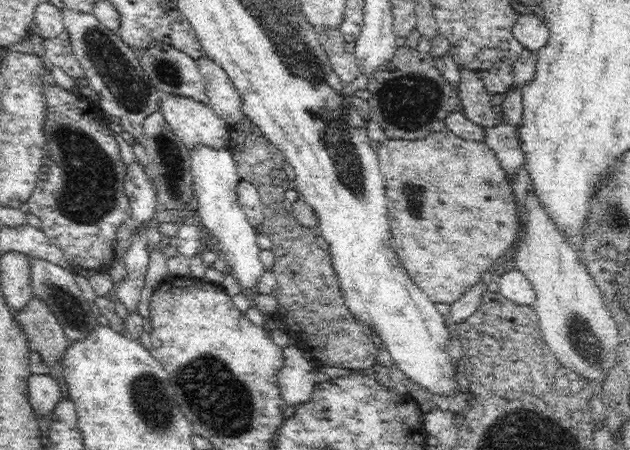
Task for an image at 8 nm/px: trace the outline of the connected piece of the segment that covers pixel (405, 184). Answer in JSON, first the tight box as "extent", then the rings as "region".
{"extent":[375,130,519,305],"region":[[[446,130],[444,133],[432,133],[421,140],[402,140],[387,137],[384,142],[380,143],[380,146],[376,146],[375,150],[379,155],[380,169],[387,177],[390,226],[392,232],[394,232],[392,241],[394,241],[396,252],[400,255],[400,259],[404,261],[406,269],[412,273],[415,282],[432,297],[432,300],[450,305],[454,304],[462,294],[466,293],[470,286],[474,286],[478,280],[481,280],[482,274],[486,272],[488,267],[492,266],[497,257],[508,252],[517,238],[519,220],[515,199],[512,194],[511,184],[506,179],[506,172],[501,166],[496,152],[490,149],[485,142],[459,138],[451,130]]]}

